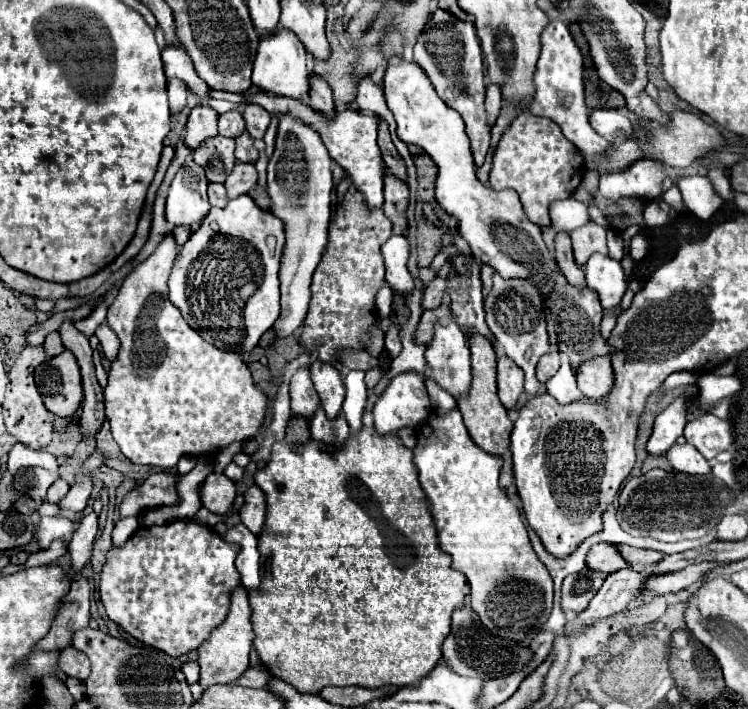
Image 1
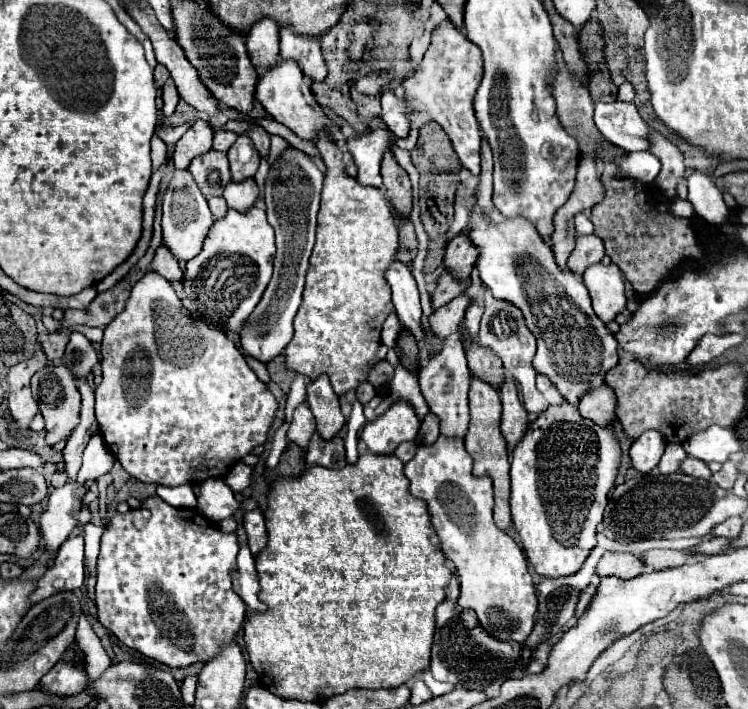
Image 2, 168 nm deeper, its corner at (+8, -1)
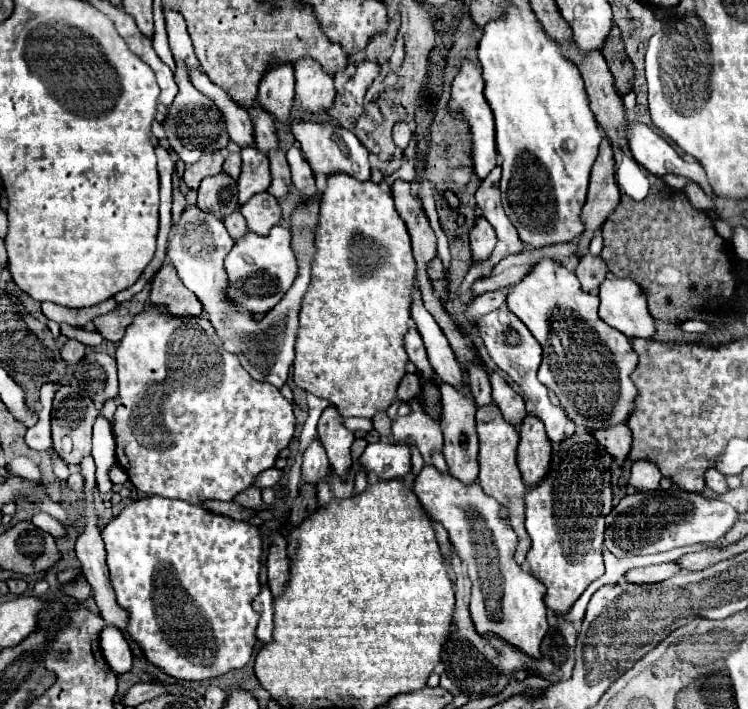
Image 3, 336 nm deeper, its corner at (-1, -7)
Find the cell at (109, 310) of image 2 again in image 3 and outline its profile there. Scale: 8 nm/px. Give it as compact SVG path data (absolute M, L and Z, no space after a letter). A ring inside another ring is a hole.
M147 284L137 296L133 296L133 300L119 304L119 308L113 310L111 314L99 316L93 322L99 330L99 334L109 342L119 342L123 338L123 332L127 330L127 326L135 320L135 316L139 312L143 312L143 308L147 304L147 298L149 298L149 290L151 290L151 286Z

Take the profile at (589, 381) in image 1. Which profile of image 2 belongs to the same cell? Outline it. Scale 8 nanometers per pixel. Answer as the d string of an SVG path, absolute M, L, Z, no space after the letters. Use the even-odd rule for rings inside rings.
M604 384L598 390L588 390L584 394L578 402L578 410L584 418L590 418L600 426L608 426L614 422L614 404L614 392Z

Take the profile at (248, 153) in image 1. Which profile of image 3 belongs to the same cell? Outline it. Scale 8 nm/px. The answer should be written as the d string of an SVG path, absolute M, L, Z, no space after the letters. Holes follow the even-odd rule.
M251 146L251 148L241 150L241 158L243 158L243 170L241 170L241 176L237 182L239 206L243 206L251 196L265 192L271 184L267 154L263 154Z

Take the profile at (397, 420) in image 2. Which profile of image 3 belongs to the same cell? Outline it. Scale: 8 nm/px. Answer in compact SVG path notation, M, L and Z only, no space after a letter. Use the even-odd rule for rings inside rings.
M375 442L365 448L359 462L365 470L375 472L379 480L403 480L411 470L411 450L407 444Z

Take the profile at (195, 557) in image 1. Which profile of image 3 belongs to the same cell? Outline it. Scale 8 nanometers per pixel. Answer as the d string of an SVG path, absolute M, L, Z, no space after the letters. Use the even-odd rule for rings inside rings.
M147 496L125 506L101 532L111 586L119 606L129 614L129 636L141 646L147 660L177 680L209 680L243 668L255 648L257 614L251 606L261 592L259 570L263 540L257 526L213 514L201 504Z

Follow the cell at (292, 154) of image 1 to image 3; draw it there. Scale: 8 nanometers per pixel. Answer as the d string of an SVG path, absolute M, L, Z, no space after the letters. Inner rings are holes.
M313 196L305 206L295 210L291 218L291 234L293 234L293 250L297 252L299 260L299 276L291 290L285 294L285 298L265 314L265 318L257 320L249 312L243 312L243 308L235 308L227 300L227 272L223 266L223 260L227 252L233 248L235 240L225 230L223 222L209 216L207 212L201 212L197 206L187 208L179 220L177 226L173 226L169 236L169 258L181 278L181 282L199 298L203 304L203 310L207 312L207 320L215 328L217 336L223 342L223 348L227 352L237 354L241 366L249 372L251 378L259 382L269 382L277 388L281 388L287 382L289 368L295 358L295 334L299 324L299 308L301 300L309 286L309 274L311 274L311 260L315 254L315 228L319 222L319 196Z

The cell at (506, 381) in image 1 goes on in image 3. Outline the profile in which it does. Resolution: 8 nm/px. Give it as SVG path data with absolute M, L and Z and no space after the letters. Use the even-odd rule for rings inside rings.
M535 416L525 418L519 436L521 436L517 452L519 470L523 474L525 484L535 486L539 484L539 480L543 480L551 464L551 442L545 434L543 422Z

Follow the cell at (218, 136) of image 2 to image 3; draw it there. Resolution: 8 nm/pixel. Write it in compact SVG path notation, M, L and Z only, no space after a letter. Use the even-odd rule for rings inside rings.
M229 154L223 164L223 172L227 172L231 178L239 178L241 174L241 156L239 154Z

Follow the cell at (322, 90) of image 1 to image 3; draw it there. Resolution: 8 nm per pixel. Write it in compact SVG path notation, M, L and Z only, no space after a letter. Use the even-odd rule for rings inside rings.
M333 174L327 178L327 190L321 196L315 248L311 282L299 312L293 380L301 390L329 400L343 418L373 418L375 412L385 412L395 402L395 388L399 388L399 380L407 374L409 358L403 336L409 330L411 284L415 284L409 232L395 210L391 194L373 182Z

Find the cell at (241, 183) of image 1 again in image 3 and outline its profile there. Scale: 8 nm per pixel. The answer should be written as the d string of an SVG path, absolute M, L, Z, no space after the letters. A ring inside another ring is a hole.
M269 192L253 196L245 206L239 208L239 212L245 216L249 230L259 236L267 236L267 232L281 222L279 202Z

